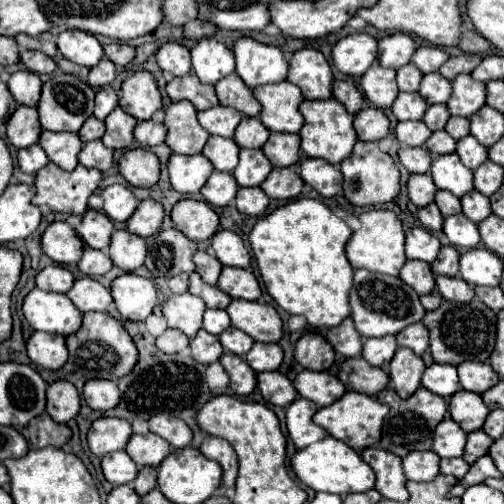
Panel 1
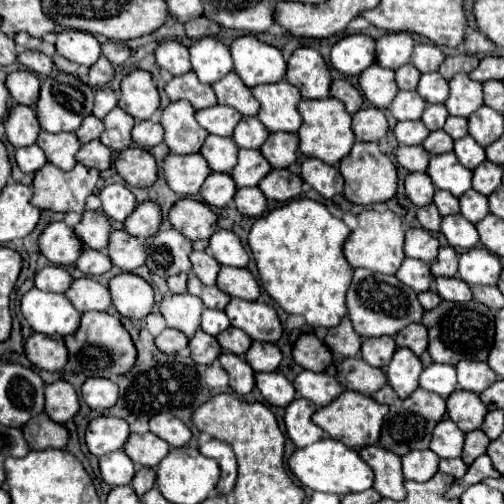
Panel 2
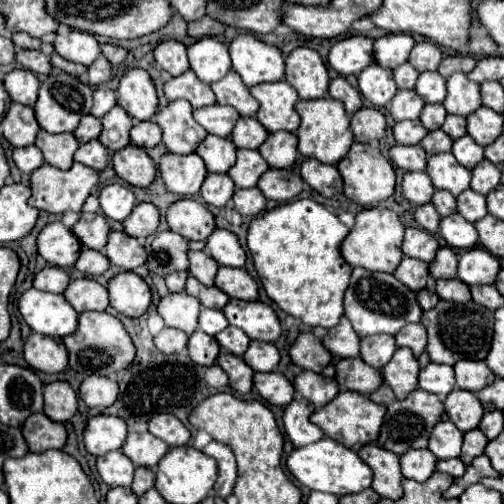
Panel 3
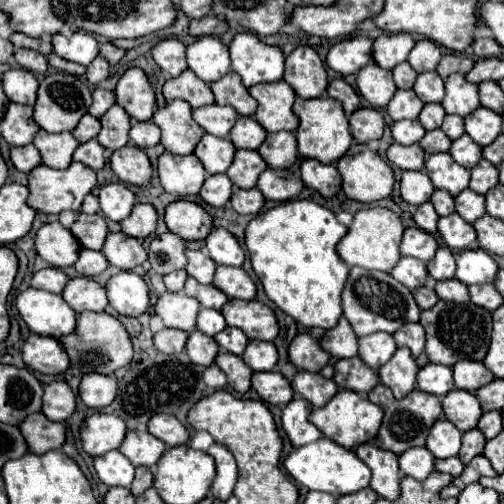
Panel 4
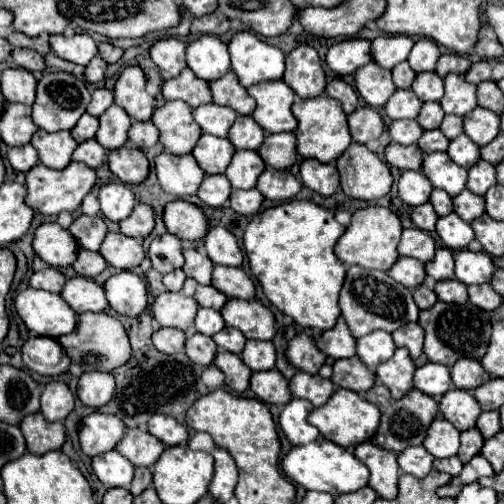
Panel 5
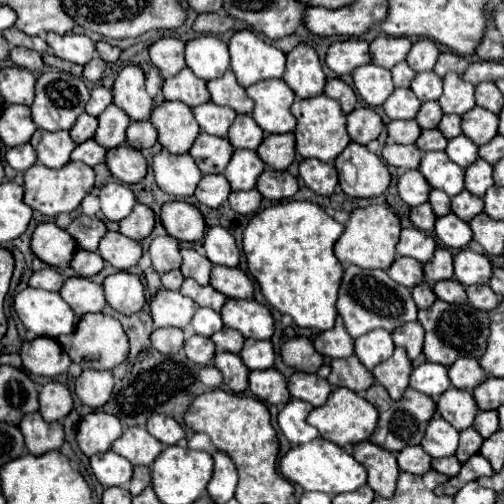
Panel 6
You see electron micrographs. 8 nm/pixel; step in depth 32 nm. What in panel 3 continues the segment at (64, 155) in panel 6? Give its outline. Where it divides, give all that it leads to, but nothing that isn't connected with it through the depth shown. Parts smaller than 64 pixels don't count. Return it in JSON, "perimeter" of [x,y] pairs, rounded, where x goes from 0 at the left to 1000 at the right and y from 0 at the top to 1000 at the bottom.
{"perimeter":[[[79,258],[67,282],[83,306],[87,306],[87,321],[119,333],[119,337],[135,337],[143,329],[143,310],[151,302],[151,294],[159,290],[159,282],[147,274],[147,266],[139,262],[123,262],[123,266],[99,266]]]}

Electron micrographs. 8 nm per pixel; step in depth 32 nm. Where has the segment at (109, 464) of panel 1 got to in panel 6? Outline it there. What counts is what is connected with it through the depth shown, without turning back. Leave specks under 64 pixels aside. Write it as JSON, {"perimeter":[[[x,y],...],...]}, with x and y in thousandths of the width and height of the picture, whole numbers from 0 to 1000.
{"perimeter":[[[230,897],[187,901],[179,909],[179,929],[206,968],[214,964],[254,968],[254,952],[262,948],[262,933],[266,933],[262,921],[246,905],[234,905]]]}

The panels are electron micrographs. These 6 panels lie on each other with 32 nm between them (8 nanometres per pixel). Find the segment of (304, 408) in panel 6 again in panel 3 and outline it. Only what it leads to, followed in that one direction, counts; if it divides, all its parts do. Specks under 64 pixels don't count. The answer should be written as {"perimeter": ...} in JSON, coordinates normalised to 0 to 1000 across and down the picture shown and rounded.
{"perimeter":[[[603,790],[579,794],[563,810],[563,825],[560,825],[563,853],[567,853],[571,869],[579,873],[579,881],[591,885],[591,889],[643,869],[643,857],[611,833],[619,817],[623,817],[623,806]]]}

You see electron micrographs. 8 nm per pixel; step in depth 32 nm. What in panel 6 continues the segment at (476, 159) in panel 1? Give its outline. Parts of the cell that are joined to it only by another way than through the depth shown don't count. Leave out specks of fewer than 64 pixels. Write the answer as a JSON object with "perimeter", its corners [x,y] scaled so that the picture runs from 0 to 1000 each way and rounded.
{"perimeter":[[[913,266],[913,270],[897,274],[897,278],[889,278],[885,306],[901,325],[925,333],[948,313],[948,290],[937,278],[929,278],[921,266]]]}

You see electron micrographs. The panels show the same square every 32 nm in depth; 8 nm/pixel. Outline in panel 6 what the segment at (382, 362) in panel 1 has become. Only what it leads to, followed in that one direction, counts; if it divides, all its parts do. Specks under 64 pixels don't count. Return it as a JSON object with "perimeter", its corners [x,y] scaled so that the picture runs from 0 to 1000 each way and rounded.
{"perimeter":[[[762,655],[726,659],[702,675],[702,702],[730,734],[738,734],[746,722],[766,714],[770,706],[778,706],[778,698],[782,698],[778,667],[774,659],[762,659]]]}

